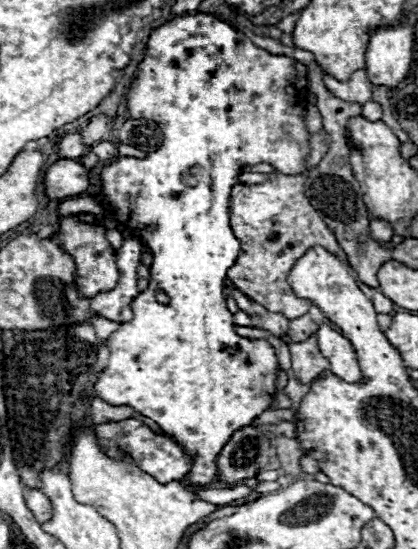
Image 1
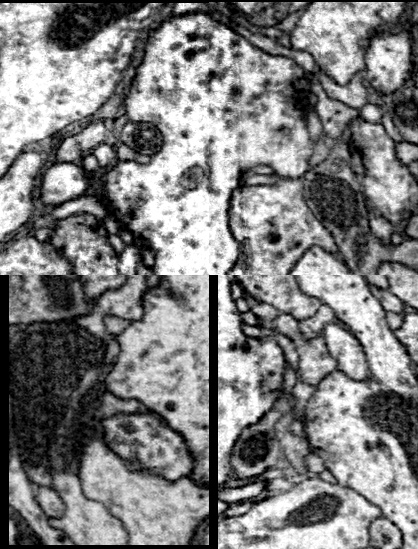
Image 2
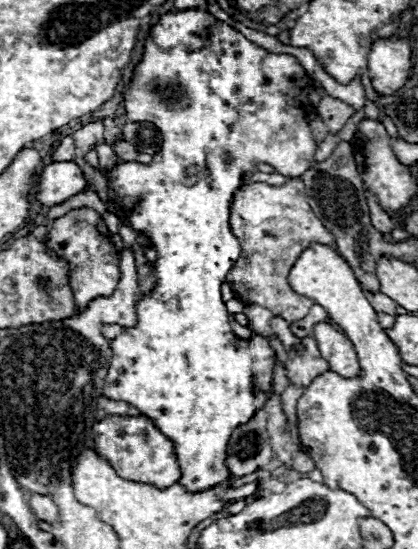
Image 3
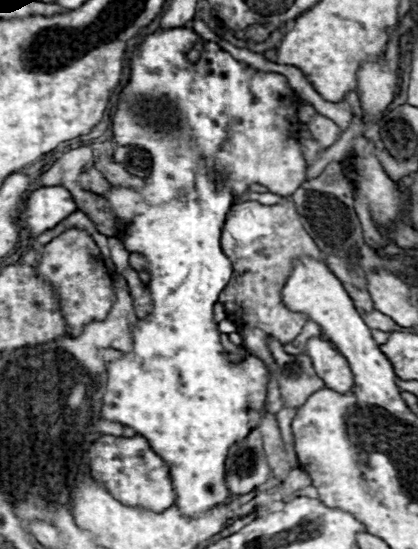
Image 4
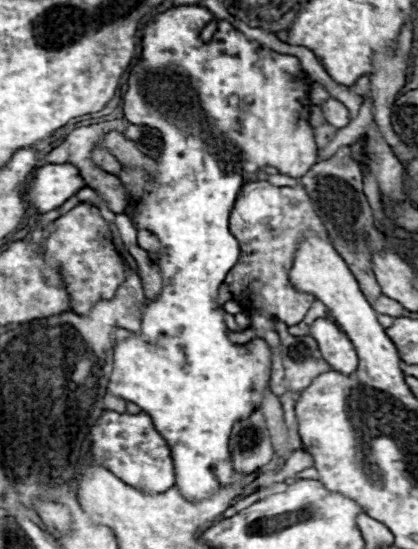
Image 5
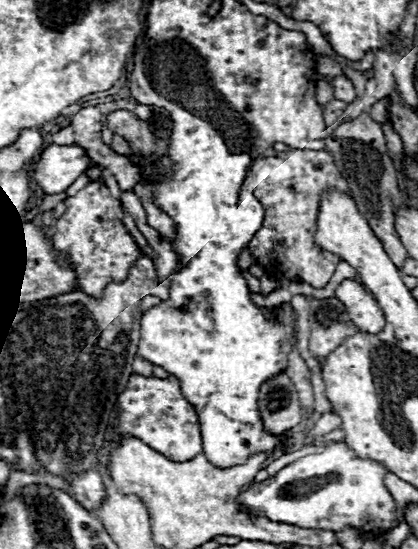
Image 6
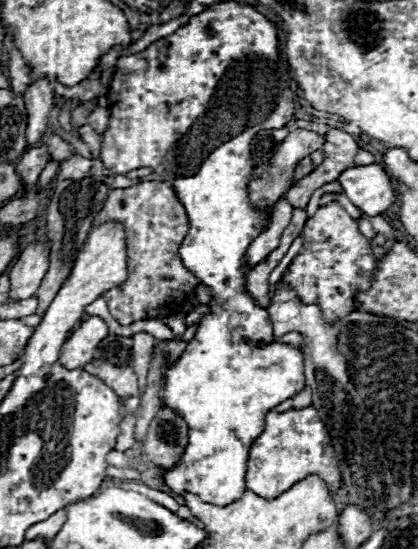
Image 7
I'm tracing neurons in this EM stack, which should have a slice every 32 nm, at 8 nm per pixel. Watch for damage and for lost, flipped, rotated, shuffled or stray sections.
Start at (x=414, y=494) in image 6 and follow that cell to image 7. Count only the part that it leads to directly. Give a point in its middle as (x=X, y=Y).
(x=46, y=529)

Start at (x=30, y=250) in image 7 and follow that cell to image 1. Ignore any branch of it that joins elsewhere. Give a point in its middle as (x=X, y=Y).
(x=411, y=290)

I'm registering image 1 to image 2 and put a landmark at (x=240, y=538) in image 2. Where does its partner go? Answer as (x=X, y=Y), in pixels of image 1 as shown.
(x=231, y=538)

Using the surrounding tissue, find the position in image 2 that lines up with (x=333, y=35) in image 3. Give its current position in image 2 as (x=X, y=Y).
(x=332, y=37)

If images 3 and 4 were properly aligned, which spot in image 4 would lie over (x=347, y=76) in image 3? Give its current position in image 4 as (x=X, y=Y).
(x=335, y=93)

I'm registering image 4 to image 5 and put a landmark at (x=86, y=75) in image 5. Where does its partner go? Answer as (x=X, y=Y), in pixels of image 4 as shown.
(x=74, y=98)

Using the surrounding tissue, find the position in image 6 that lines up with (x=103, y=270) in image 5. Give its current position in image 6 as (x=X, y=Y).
(x=113, y=249)

